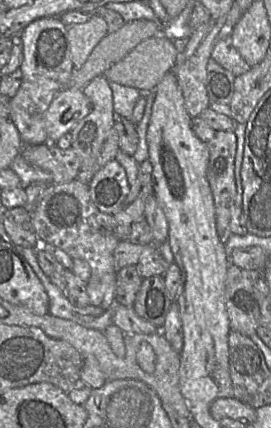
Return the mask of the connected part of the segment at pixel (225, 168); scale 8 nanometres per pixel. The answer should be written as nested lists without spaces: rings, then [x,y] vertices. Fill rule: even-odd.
[[[198,117],[192,118],[191,127],[195,135],[204,142],[209,149],[210,157],[207,179],[214,199],[218,234],[222,241],[226,243],[231,235],[243,236],[246,234],[246,229],[240,224],[242,188],[241,180],[237,180],[235,170],[238,138],[233,130],[217,131]]]

